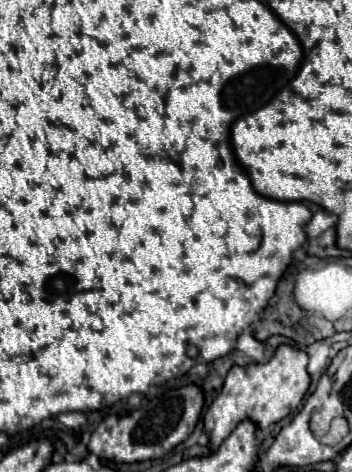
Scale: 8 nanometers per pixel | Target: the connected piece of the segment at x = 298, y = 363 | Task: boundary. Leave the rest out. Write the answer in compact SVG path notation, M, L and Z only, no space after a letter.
M280 345L272 359L266 363L252 363L244 367L234 365L228 371L220 395L212 401L204 417L204 427L212 433L212 447L216 449L236 429L236 425L242 419L252 419L260 429L266 429L268 425L282 421L302 405L308 387L308 353L292 345Z

